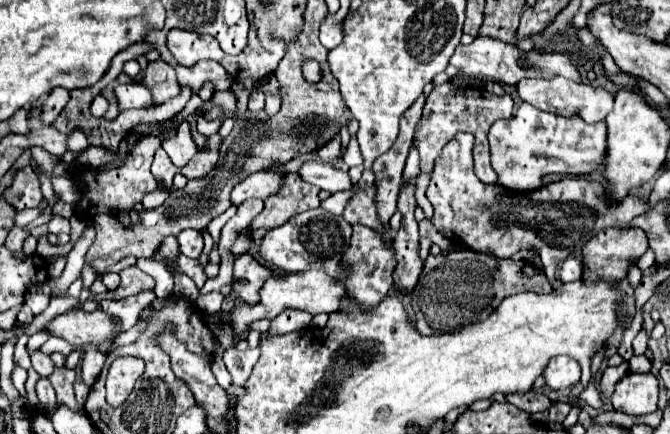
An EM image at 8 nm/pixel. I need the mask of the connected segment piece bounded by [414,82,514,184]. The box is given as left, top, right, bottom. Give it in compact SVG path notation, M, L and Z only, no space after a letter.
M448 82L434 88L432 94L426 98L424 114L422 114L420 124L416 126L416 136L414 136L414 142L420 150L420 168L430 174L434 168L436 156L440 156L442 148L452 140L452 136L456 136L456 132L472 132L476 176L486 184L494 184L498 180L498 176L490 164L490 146L488 146L486 136L488 136L490 126L498 118L510 118L512 116L512 108L514 108L514 100L510 94L496 96L496 94L490 94L486 88L478 88L478 86L454 88Z

